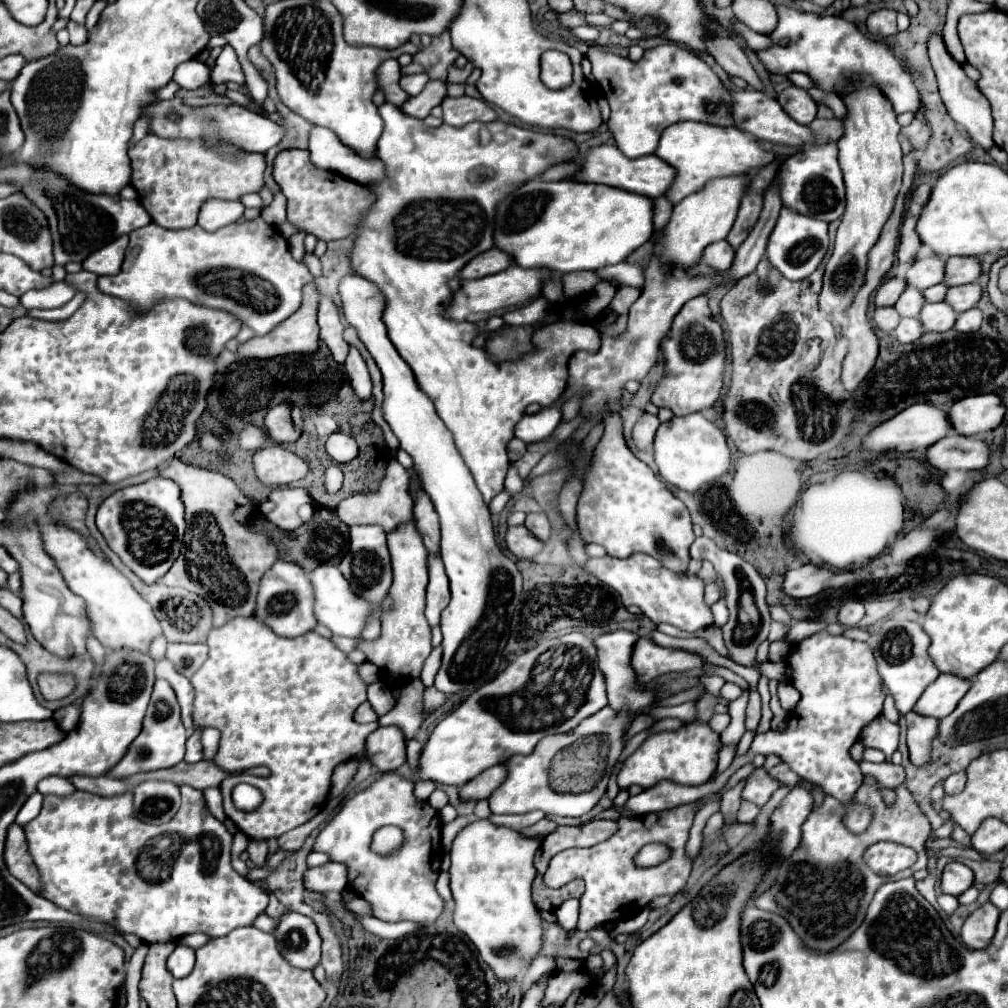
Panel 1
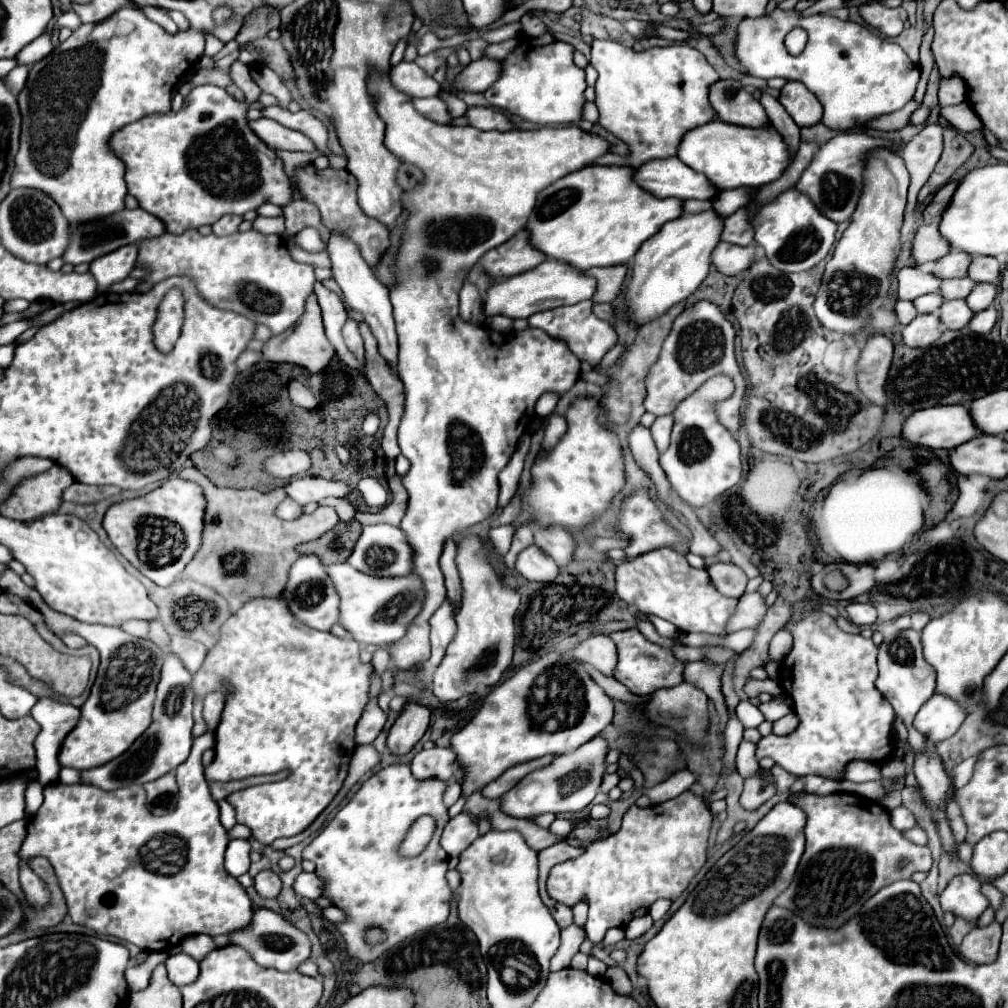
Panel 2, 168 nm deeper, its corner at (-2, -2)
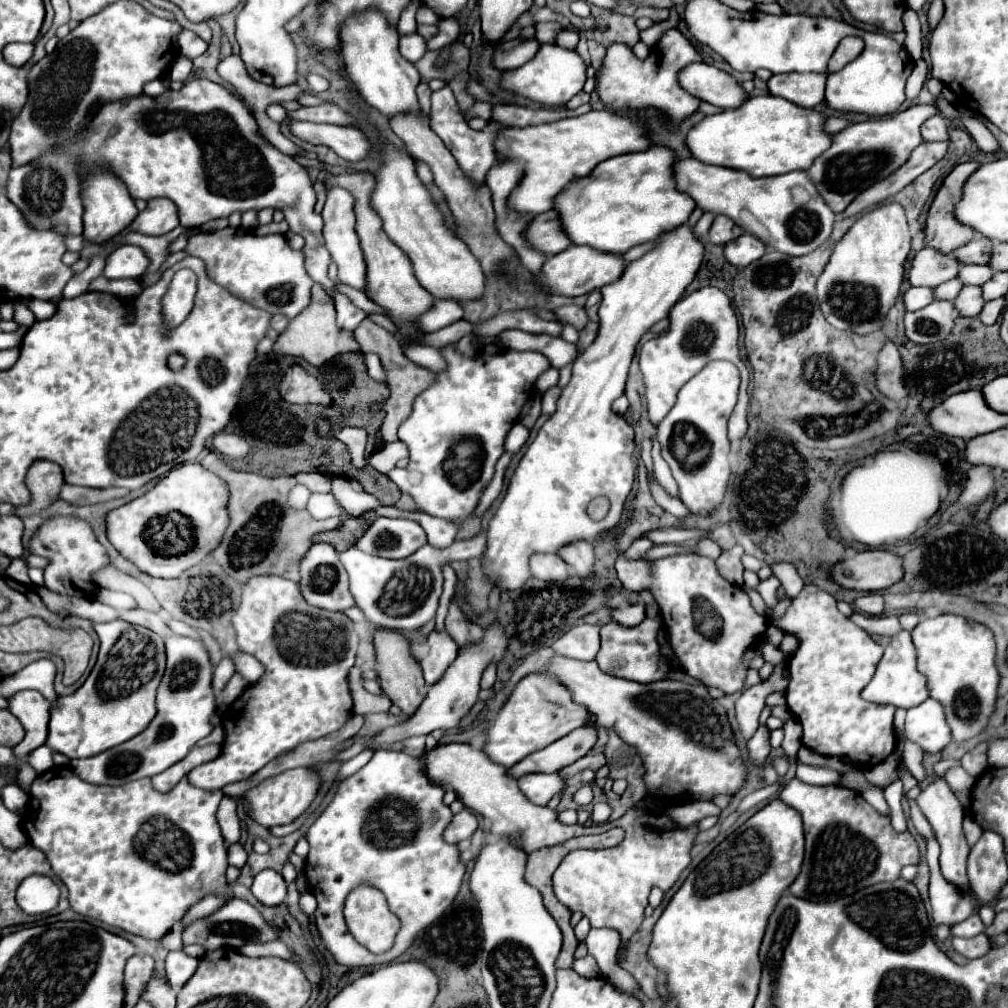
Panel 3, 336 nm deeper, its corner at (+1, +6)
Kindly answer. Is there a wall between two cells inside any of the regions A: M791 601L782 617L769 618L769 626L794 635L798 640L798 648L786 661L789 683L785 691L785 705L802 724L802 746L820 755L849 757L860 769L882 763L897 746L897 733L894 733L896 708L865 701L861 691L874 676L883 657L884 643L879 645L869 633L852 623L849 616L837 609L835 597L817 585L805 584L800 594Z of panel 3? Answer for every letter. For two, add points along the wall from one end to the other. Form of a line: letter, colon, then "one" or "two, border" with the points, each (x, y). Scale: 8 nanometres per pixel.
A: one

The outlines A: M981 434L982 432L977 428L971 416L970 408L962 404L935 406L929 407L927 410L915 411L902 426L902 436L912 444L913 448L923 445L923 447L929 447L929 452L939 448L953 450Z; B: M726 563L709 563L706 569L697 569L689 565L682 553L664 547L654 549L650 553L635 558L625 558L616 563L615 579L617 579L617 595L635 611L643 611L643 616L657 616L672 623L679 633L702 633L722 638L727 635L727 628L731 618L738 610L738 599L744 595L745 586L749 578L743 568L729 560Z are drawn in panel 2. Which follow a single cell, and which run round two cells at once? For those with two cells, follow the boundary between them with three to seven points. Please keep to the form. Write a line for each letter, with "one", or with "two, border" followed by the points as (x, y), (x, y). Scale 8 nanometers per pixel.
A: one
B: two, border (706, 569), (713, 585), (722, 594), (730, 595), (737, 600)

